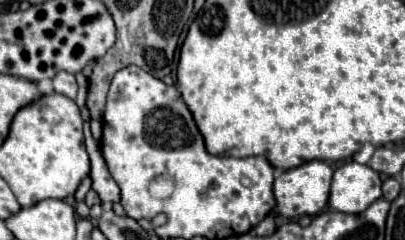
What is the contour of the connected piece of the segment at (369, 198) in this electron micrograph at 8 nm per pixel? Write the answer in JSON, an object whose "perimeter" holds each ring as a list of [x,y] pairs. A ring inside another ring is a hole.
{"perimeter":[[[354,160],[336,168],[330,188],[330,208],[346,214],[362,214],[382,196],[382,178],[376,170]]]}

